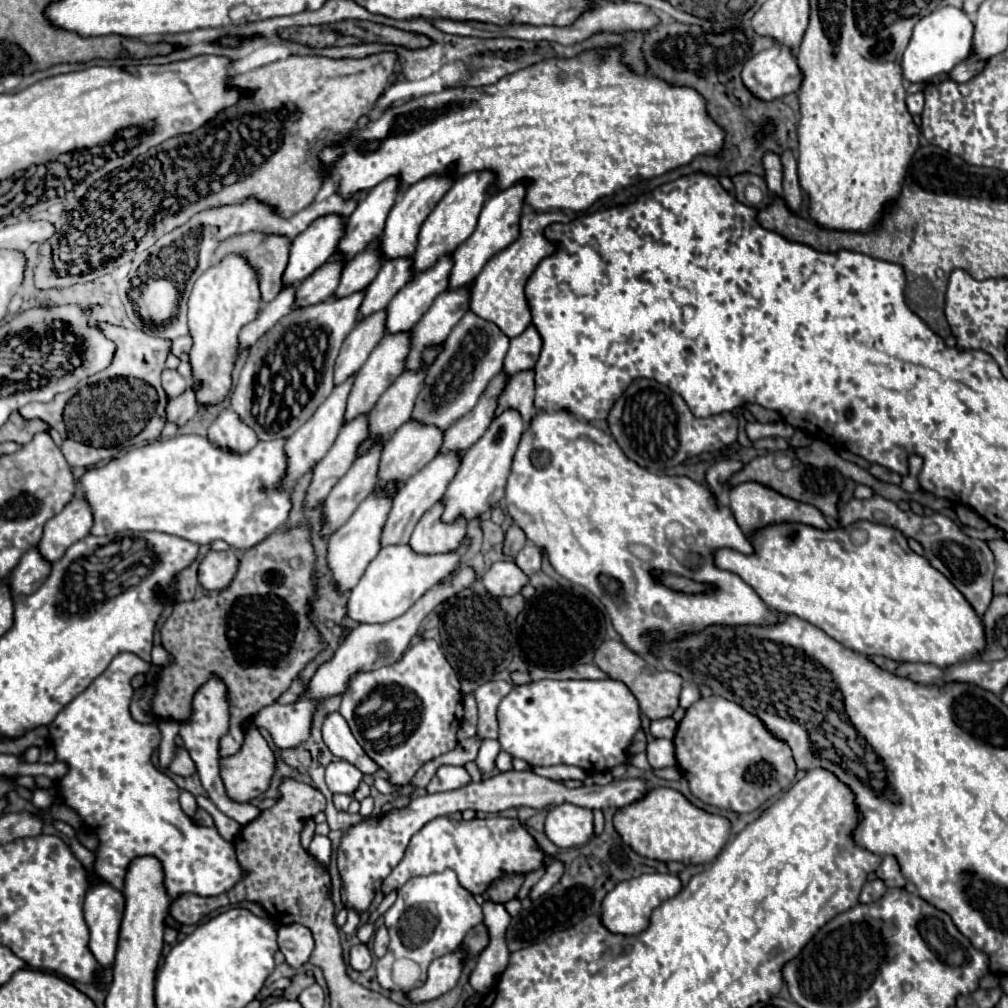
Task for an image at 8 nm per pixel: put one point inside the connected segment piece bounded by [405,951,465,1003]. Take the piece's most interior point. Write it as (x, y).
(444, 972)

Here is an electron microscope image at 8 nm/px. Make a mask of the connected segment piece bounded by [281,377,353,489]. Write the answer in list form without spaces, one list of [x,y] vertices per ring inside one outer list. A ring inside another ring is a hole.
[[[353,377],[347,379],[345,383],[337,385],[333,389],[333,393],[323,401],[323,405],[313,413],[313,417],[301,425],[285,443],[285,453],[287,453],[287,471],[285,471],[285,479],[281,479],[281,487],[285,489],[293,489],[297,485],[297,481],[311,471],[311,467],[315,467],[315,463],[319,463],[325,453],[329,451],[329,447],[333,445],[341,423],[343,423],[343,413],[345,413],[345,403],[347,403],[347,395],[351,391],[353,385]]]

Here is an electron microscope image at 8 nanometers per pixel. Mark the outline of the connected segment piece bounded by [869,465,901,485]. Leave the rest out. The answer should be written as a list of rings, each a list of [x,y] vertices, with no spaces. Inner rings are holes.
[[[873,465],[873,467],[869,469],[869,473],[871,473],[875,479],[883,481],[883,483],[893,483],[893,485],[899,485],[899,483],[901,483],[901,477],[899,477],[897,473],[893,473],[893,471],[889,471],[889,469],[881,467],[881,465]]]

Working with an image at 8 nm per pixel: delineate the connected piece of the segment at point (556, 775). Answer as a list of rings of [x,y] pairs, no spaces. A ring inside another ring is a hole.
[[[555,765],[555,767],[529,767],[537,775],[549,777],[553,781],[563,781],[563,779],[585,779],[585,771],[581,767],[571,767],[571,765]]]

